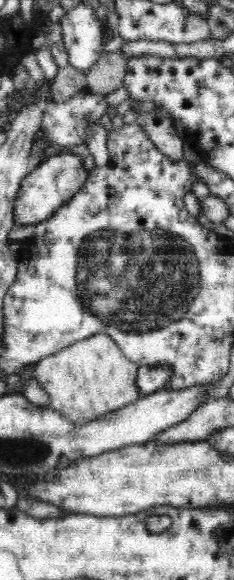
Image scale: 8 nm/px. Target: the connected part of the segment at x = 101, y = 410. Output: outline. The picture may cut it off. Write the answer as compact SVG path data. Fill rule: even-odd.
M96 333L93 337L76 341L68 348L44 357L29 372L49 396L49 407L56 409L69 421L85 425L141 398L135 382L139 368L137 363L125 357L109 335Z

